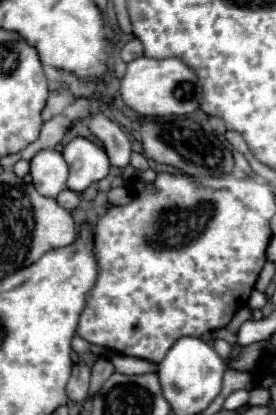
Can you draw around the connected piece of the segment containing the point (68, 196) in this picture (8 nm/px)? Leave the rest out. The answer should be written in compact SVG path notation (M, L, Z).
M63 190L57 198L55 198L65 210L73 210L77 204L79 204L79 200L81 200L81 196L77 194L77 192L71 192L71 190Z

